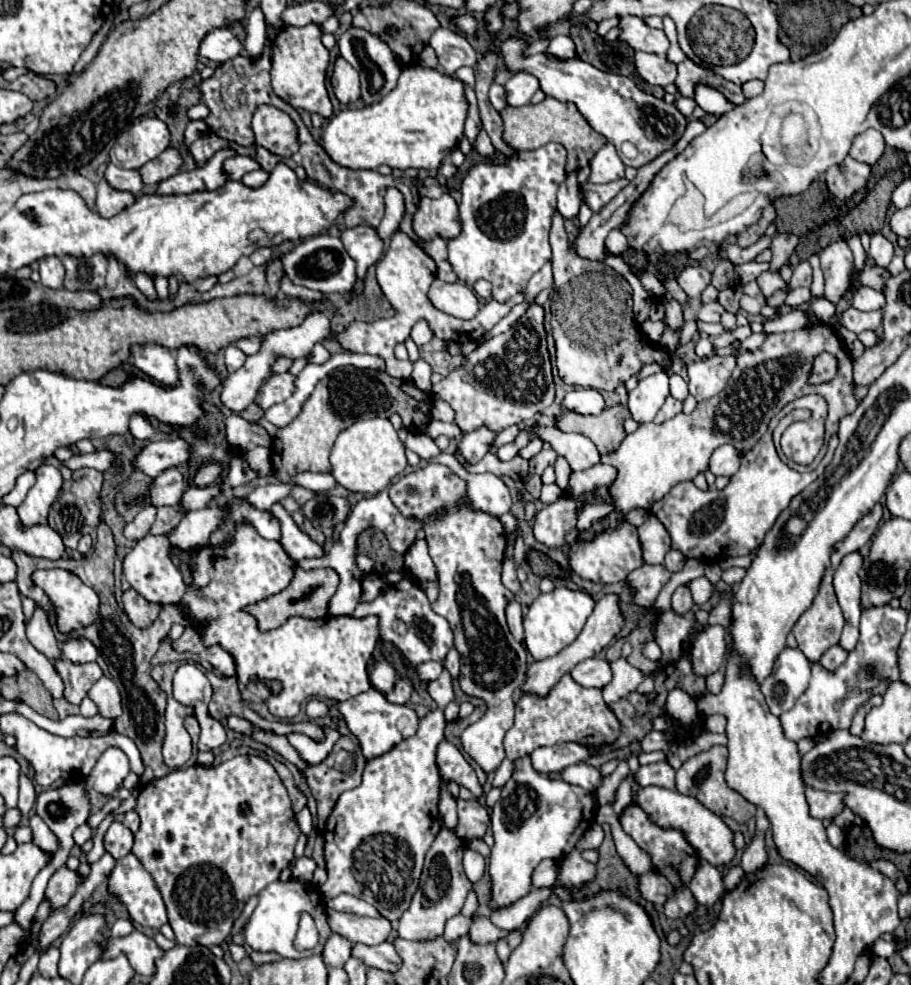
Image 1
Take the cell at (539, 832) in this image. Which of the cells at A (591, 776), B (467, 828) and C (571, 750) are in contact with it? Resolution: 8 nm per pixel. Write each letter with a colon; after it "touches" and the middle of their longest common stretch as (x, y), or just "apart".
A: touches (575, 784)
B: touches (490, 820)
C: touches (539, 771)

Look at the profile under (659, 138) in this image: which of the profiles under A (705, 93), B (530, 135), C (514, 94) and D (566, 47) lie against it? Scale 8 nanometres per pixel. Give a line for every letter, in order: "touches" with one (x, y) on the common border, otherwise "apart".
A: apart
B: touches (580, 113)
C: touches (530, 75)
D: touches (559, 57)

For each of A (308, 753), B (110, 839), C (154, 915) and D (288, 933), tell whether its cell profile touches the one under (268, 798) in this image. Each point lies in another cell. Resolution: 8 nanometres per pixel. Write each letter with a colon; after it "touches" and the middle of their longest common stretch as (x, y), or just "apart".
A: apart
B: touches (132, 843)
C: touches (154, 883)
D: touches (266, 886)

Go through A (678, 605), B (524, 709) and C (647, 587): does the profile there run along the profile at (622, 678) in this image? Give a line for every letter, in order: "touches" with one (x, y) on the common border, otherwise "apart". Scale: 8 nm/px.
A: apart
B: touches (602, 698)
C: apart

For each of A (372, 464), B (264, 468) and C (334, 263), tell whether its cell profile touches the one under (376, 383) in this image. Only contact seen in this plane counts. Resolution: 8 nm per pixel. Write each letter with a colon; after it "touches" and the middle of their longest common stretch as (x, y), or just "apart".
A: touches (336, 438)
B: touches (271, 460)
C: apart

